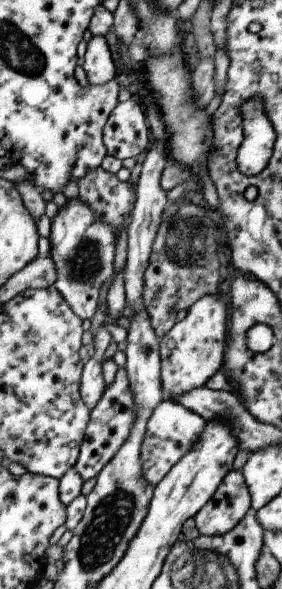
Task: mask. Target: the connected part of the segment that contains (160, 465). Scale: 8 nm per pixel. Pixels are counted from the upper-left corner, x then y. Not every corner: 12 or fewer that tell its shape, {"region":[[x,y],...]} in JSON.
{"region":[[162,400],[140,444],[155,487],[192,450],[207,421]]}

